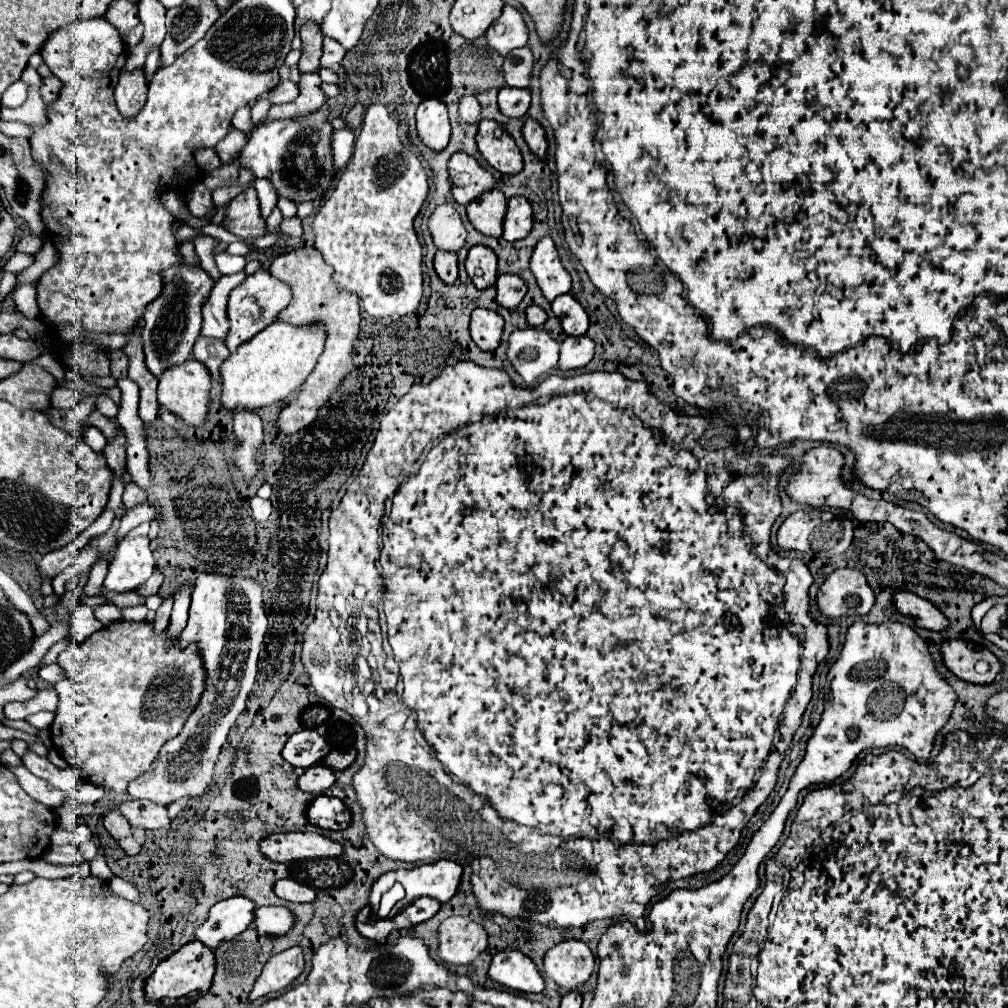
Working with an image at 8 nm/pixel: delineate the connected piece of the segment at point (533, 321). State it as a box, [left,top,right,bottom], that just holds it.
[526,305,548,327]

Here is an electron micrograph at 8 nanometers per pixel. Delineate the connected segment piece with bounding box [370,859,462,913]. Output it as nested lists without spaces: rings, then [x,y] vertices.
[[[446,859],[436,861],[436,863],[430,863],[430,865],[412,867],[412,869],[388,871],[388,873],[380,875],[380,877],[372,883],[372,887],[370,887],[370,907],[372,907],[372,913],[378,911],[378,905],[380,905],[382,895],[384,895],[396,881],[402,883],[404,889],[406,889],[406,897],[400,901],[404,907],[410,905],[410,903],[412,903],[414,899],[418,899],[418,897],[432,897],[432,899],[436,899],[436,901],[440,901],[440,903],[446,903],[446,901],[456,893],[458,883],[460,883],[460,875],[462,875],[462,867],[460,867],[458,863],[446,861]]]

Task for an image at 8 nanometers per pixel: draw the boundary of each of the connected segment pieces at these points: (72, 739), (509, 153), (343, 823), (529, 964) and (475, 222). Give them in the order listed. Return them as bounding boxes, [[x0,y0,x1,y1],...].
[[50,621,206,795],[476,119,522,175],[306,795,350,829],[488,951,544,993],[466,189,506,237]]

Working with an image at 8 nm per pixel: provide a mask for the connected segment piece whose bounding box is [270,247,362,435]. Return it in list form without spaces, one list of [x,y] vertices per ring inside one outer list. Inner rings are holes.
[[[298,247],[286,255],[276,257],[276,261],[270,265],[270,275],[292,289],[292,301],[278,315],[278,321],[294,325],[294,327],[322,325],[326,333],[326,347],[314,371],[302,385],[300,393],[286,407],[282,407],[276,419],[276,429],[280,433],[294,435],[302,431],[304,427],[308,427],[318,417],[320,407],[330,399],[330,395],[336,389],[340,389],[342,381],[354,371],[352,355],[354,355],[354,345],[360,339],[362,315],[360,315],[358,297],[352,297],[350,293],[336,293],[336,289],[332,289],[332,279],[330,279],[332,269],[324,265],[324,259],[314,247]]]

